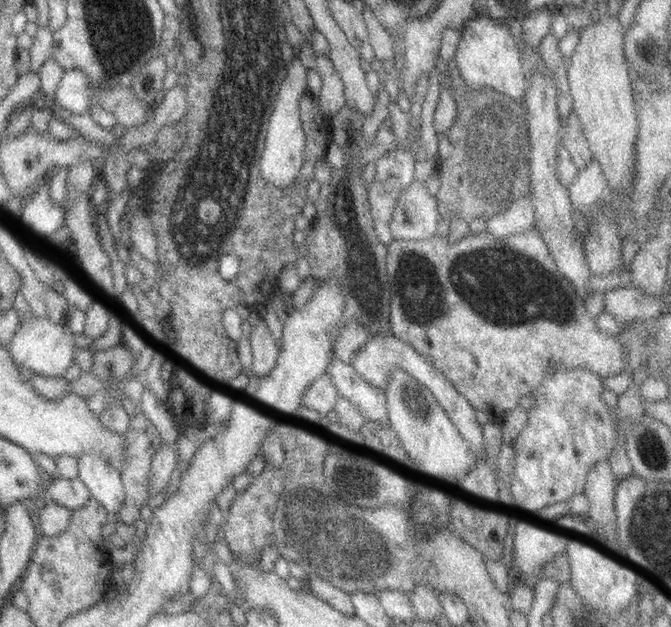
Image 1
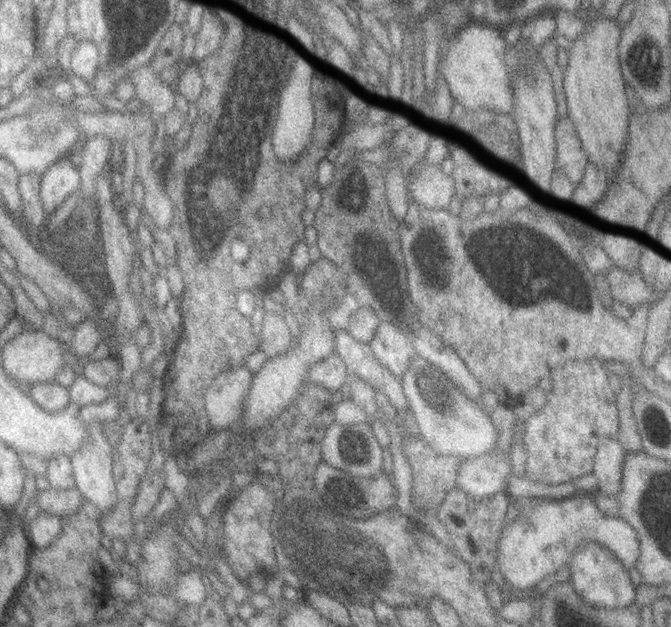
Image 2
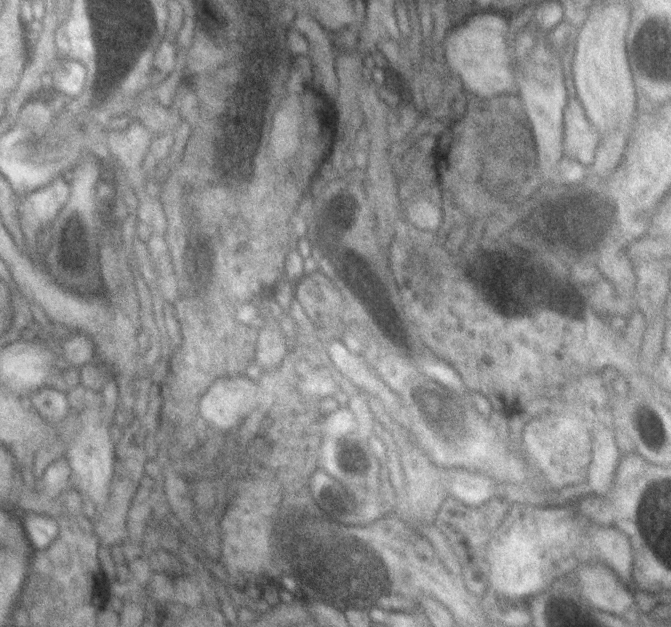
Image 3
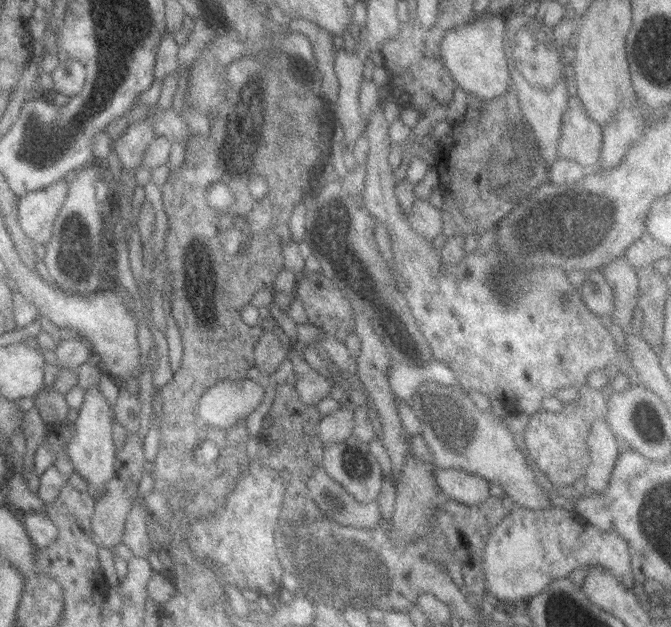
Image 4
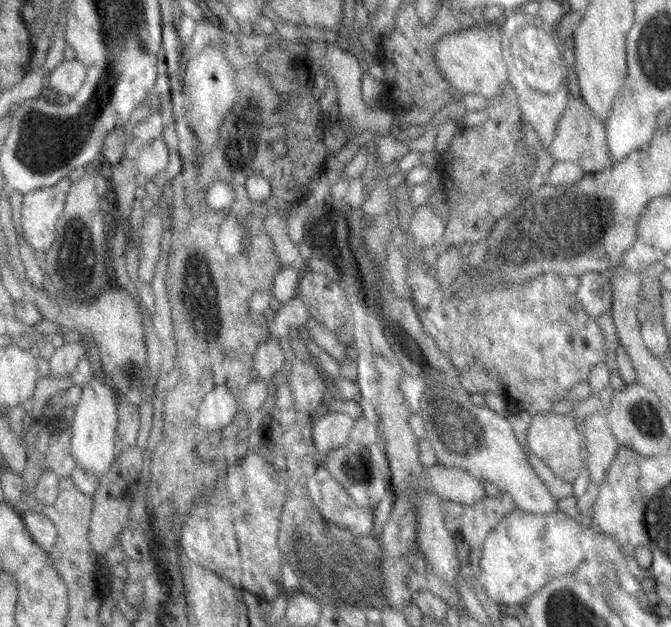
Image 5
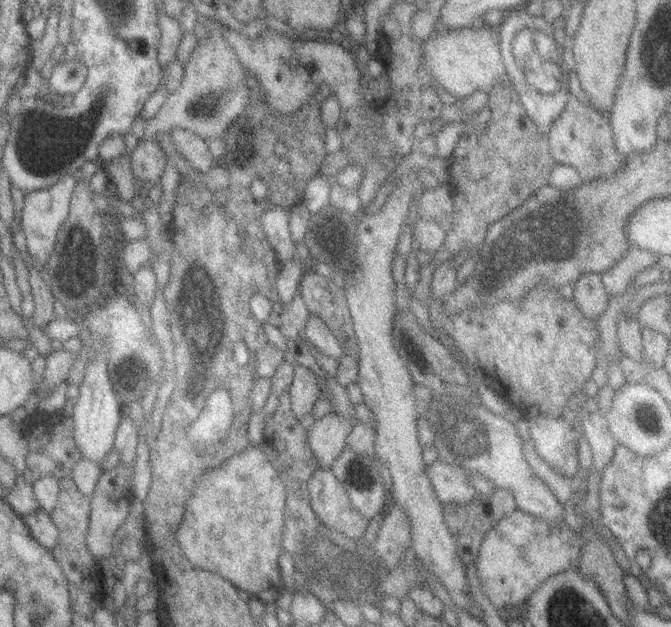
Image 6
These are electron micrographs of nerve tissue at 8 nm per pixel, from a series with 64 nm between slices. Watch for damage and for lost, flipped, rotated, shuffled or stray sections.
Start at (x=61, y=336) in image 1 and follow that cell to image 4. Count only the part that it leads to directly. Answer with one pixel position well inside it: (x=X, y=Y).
(x=15, y=372)

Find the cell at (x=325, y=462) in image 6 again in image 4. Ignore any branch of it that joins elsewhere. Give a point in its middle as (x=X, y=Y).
(x=336, y=427)

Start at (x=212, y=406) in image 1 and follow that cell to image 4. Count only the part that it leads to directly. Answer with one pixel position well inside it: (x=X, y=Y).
(x=225, y=404)

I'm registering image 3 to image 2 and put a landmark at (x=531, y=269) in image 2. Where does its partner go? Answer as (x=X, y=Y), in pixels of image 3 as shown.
(x=523, y=284)

